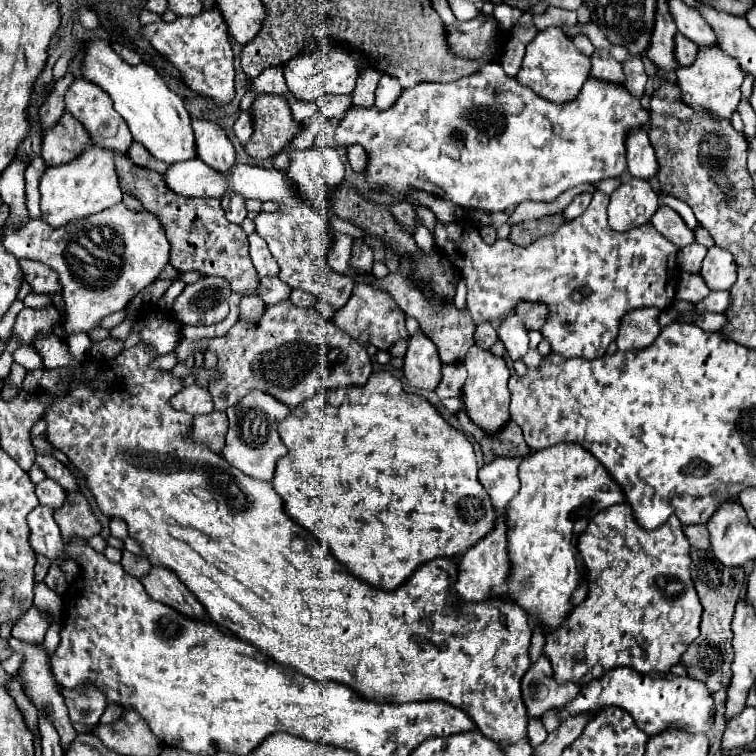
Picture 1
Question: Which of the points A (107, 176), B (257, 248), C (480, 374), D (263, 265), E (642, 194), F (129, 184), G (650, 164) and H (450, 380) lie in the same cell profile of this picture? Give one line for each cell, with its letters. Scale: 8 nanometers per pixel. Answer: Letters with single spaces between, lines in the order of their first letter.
A
B D
C
E
F
G
H

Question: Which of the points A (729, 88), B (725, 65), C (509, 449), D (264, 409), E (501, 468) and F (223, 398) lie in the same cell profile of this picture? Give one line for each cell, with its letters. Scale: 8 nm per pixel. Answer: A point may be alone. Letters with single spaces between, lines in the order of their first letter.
A B
C
D
E
F

